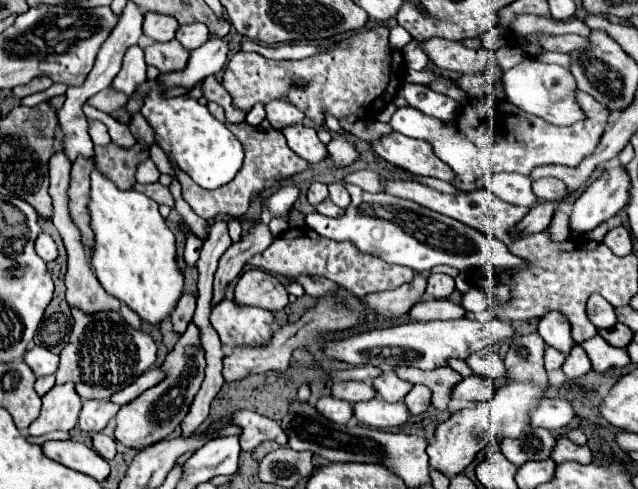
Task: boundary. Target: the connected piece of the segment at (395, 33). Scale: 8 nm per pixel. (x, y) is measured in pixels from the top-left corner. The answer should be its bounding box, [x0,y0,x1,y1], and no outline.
[391,25,411,49]

